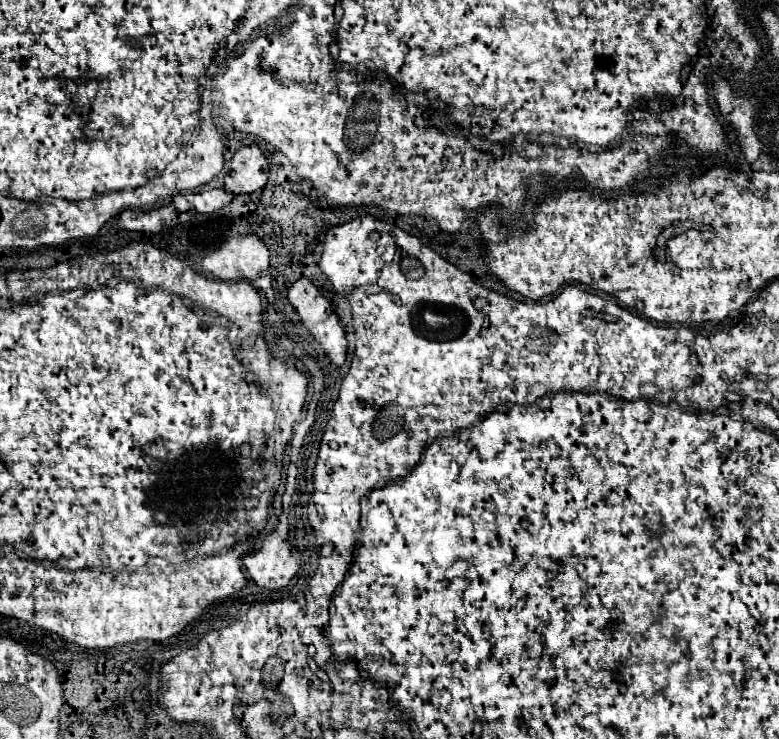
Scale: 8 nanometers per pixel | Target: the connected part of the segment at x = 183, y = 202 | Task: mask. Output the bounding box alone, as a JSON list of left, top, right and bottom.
[173,189,233,213]

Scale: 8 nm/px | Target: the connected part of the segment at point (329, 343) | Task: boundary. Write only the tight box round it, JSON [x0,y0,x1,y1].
[289,277,347,365]

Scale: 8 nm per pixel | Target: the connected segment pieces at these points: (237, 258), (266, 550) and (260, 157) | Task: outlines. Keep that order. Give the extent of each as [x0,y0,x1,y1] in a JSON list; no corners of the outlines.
[[203,235,273,295],[243,535,300,590],[225,145,269,195]]

